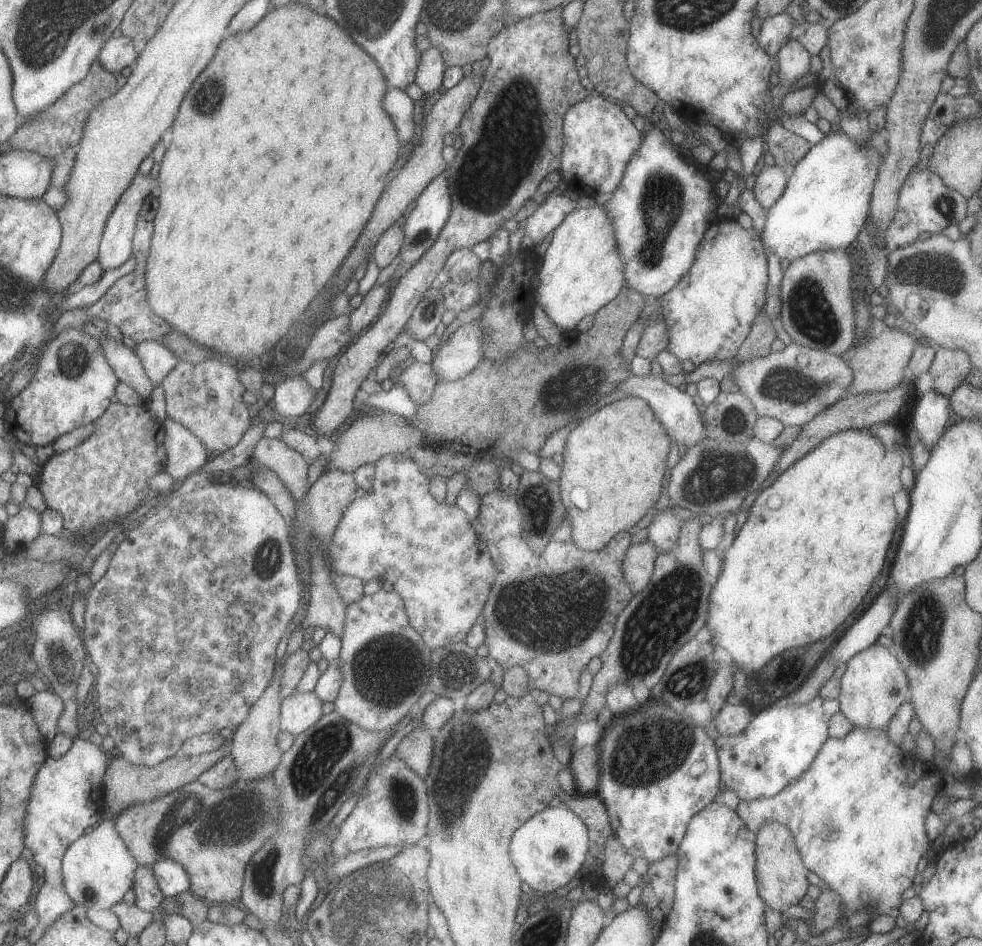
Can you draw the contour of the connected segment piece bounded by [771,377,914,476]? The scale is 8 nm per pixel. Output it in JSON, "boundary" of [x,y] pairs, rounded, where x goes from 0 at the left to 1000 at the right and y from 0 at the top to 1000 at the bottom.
{"boundary":[[[929,400],[921,402],[916,407],[906,411],[905,413],[878,415],[873,418],[862,419],[859,422],[853,423],[847,429],[840,431],[834,436],[824,447],[819,447],[815,452],[816,456],[812,464],[803,471],[799,471],[795,478],[793,487],[788,492],[787,499],[794,503],[799,497],[802,497],[812,486],[821,482],[831,470],[834,470],[838,465],[844,461],[857,457],[867,452],[871,453],[885,453],[892,447],[899,447],[904,445],[916,444],[916,440],[921,436],[927,436],[927,422],[925,420],[925,412],[931,408]]]}

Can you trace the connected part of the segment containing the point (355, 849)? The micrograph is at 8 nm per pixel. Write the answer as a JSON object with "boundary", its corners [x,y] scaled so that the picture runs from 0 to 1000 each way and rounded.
{"boundary":[[[402,795],[379,819],[370,844],[365,848],[351,872],[348,873],[349,878],[341,892],[341,905],[352,907],[376,896],[421,895],[422,893],[434,891],[437,882],[436,873],[438,873],[438,844],[436,844],[438,837],[436,833],[435,823],[428,817],[424,818],[412,802]]]}

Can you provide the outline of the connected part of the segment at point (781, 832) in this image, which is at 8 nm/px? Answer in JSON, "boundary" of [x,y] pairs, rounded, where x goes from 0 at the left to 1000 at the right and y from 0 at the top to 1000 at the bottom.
{"boundary":[[[782,868],[771,877],[770,928],[772,943],[785,961],[794,963],[798,956],[813,956],[824,937],[823,919],[817,909],[807,878],[799,871]]]}

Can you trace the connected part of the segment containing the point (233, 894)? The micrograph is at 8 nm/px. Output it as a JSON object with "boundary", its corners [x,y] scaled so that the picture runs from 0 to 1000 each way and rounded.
{"boundary":[[[282,819],[267,821],[258,826],[248,822],[228,835],[217,834],[202,826],[190,829],[181,836],[174,837],[141,853],[134,853],[118,864],[119,875],[129,888],[131,895],[149,914],[161,913],[167,908],[177,908],[185,912],[195,923],[196,941],[214,956],[239,955],[247,951],[252,937],[252,920],[261,902],[288,874],[288,835],[284,832]]]}

